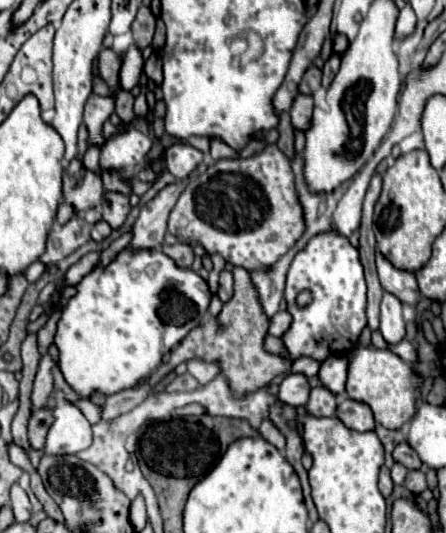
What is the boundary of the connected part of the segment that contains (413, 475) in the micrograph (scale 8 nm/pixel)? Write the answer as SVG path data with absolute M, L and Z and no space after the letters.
M418 469L418 471L408 471L408 475L406 475L406 481L404 481L404 487L406 489L410 489L412 493L422 493L424 489L426 489L426 477L424 477L424 473Z

